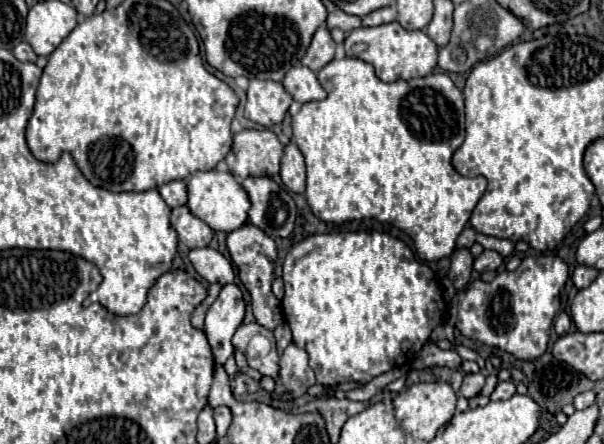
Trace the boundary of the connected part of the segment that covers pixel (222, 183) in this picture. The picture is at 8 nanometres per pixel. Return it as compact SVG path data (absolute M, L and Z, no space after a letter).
M198 171L194 173L188 181L188 209L192 215L196 215L198 219L202 219L210 229L214 231L234 231L238 227L242 227L248 221L248 195L246 191L240 187L238 179L232 177L230 173L220 173L220 171Z

